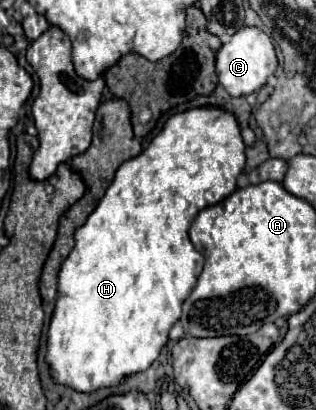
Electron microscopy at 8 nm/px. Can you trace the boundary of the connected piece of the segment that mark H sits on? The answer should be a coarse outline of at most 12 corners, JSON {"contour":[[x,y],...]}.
{"contour":[[232,113],[170,117],[60,267],[46,363],[80,393],[162,353],[194,217],[246,163]]}

